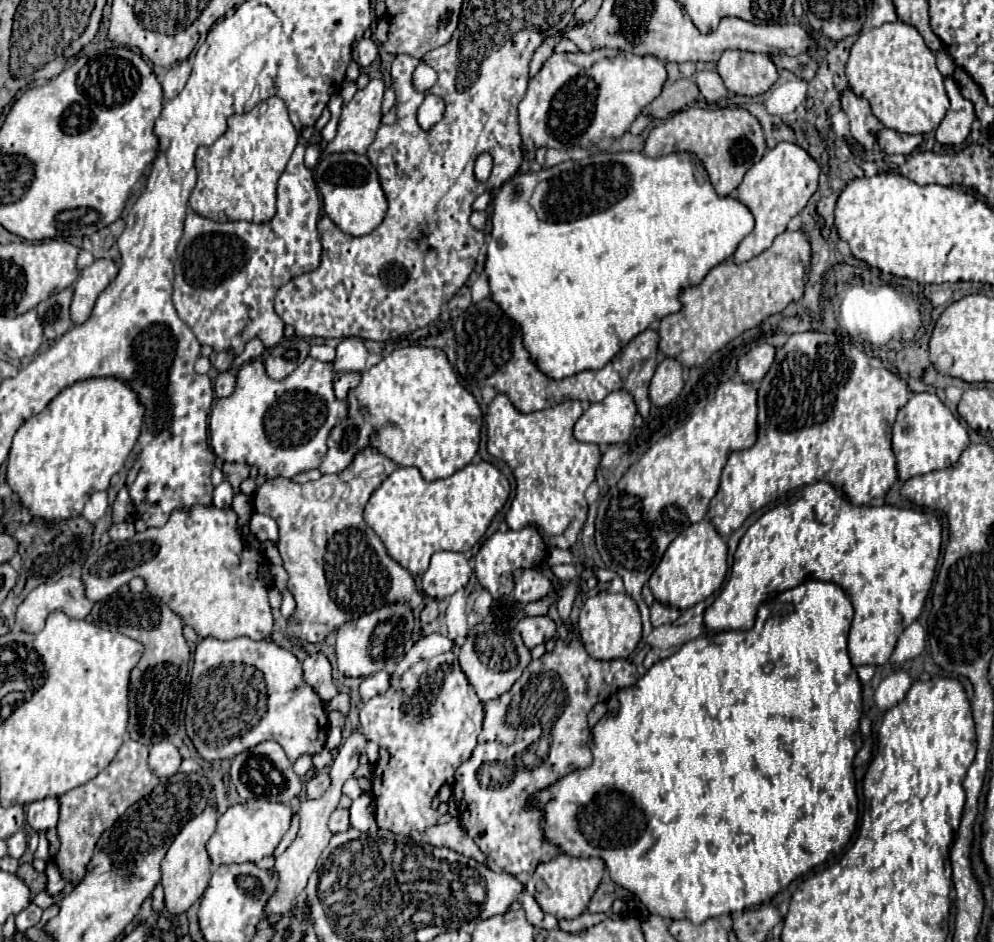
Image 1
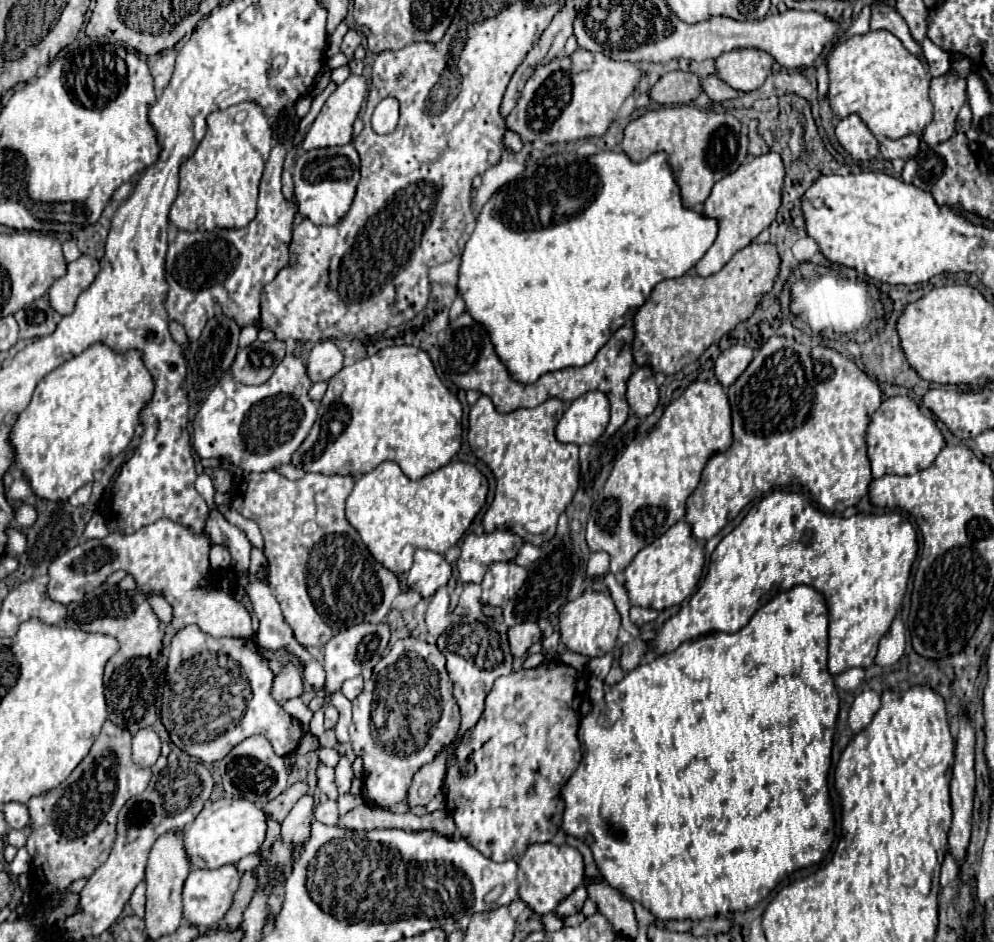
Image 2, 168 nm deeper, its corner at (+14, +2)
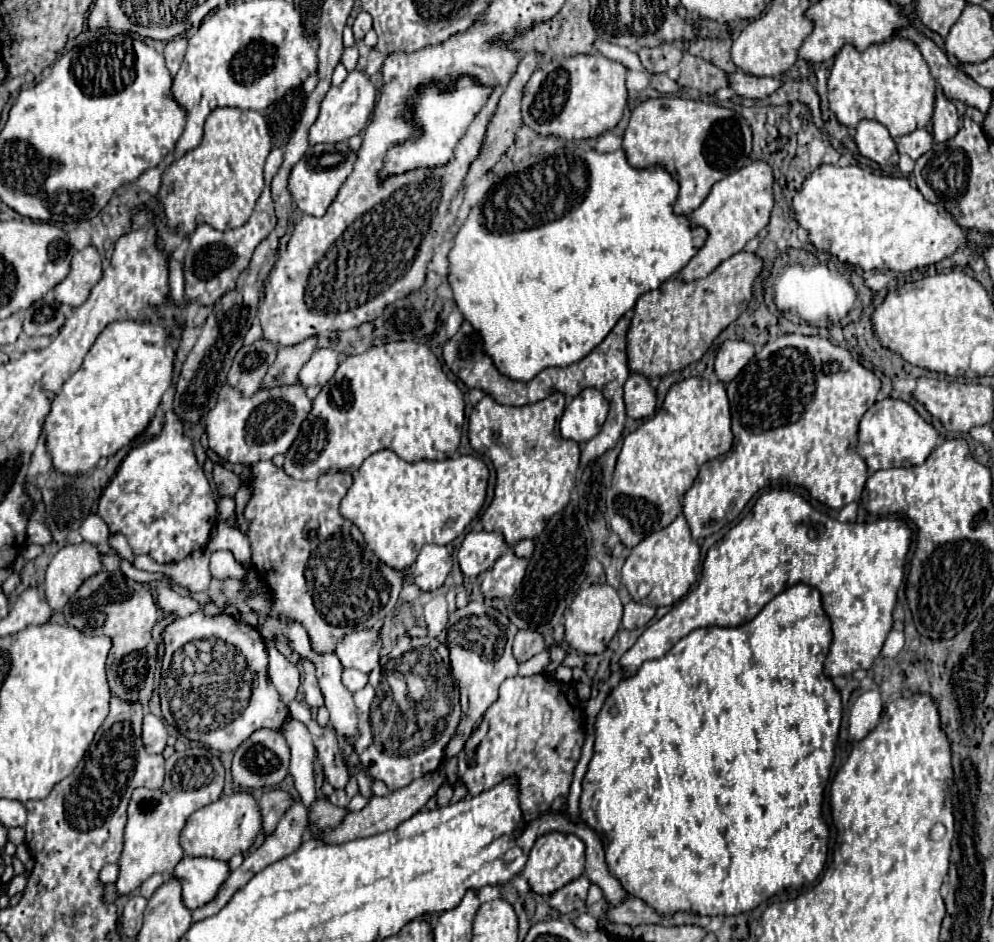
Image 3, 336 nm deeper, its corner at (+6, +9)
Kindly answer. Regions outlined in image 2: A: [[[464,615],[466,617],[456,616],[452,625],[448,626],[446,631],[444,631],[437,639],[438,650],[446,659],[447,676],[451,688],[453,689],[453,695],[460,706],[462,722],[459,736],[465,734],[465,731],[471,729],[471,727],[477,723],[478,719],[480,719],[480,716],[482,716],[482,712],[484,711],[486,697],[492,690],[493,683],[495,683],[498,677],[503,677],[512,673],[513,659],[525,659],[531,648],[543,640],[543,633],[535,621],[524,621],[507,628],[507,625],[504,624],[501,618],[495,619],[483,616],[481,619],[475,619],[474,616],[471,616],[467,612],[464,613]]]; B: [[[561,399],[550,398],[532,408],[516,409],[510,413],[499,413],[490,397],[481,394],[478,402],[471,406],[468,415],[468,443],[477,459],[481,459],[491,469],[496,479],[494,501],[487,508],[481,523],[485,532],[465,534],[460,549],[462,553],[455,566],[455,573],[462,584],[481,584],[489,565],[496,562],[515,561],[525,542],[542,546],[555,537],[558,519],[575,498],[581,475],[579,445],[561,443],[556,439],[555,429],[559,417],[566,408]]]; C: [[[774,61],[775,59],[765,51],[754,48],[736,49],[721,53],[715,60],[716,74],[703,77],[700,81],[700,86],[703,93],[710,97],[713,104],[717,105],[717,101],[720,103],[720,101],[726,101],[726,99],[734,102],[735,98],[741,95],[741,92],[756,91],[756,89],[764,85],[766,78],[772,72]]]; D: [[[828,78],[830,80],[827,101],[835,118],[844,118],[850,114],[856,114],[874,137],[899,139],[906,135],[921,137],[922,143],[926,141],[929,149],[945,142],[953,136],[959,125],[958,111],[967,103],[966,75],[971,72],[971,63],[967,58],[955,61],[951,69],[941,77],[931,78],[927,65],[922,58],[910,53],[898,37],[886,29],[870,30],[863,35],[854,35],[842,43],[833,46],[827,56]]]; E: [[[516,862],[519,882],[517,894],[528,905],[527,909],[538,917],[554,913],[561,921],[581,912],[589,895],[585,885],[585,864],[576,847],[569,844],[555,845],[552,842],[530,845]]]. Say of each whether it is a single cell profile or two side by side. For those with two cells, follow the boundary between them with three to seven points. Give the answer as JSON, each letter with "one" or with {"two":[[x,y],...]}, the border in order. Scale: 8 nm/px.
{"A":{"two":[[507,628],[506,637],[509,651],[515,657]]},"B":{"two":[[485,532],[489,532],[492,529],[508,529],[515,532],[524,542]]},"C":{"two":[[715,75],[728,85],[740,92]]},"D":{"two":[[931,78],[928,97],[932,106],[932,117],[923,129],[921,137]]},"E":{"two":[[584,884],[581,883],[554,912]]}}

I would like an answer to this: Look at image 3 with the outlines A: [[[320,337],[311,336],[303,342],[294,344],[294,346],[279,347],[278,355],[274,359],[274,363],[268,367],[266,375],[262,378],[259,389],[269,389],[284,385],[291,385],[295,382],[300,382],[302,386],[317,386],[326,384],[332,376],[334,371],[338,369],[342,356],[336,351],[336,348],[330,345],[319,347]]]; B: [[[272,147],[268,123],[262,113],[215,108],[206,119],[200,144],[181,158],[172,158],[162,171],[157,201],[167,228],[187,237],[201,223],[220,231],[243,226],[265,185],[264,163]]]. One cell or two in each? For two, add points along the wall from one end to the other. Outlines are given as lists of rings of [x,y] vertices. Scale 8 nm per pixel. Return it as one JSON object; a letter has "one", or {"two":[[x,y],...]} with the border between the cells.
{"A":{"two":[[318,346],[299,370],[297,381]]},"B":"one"}

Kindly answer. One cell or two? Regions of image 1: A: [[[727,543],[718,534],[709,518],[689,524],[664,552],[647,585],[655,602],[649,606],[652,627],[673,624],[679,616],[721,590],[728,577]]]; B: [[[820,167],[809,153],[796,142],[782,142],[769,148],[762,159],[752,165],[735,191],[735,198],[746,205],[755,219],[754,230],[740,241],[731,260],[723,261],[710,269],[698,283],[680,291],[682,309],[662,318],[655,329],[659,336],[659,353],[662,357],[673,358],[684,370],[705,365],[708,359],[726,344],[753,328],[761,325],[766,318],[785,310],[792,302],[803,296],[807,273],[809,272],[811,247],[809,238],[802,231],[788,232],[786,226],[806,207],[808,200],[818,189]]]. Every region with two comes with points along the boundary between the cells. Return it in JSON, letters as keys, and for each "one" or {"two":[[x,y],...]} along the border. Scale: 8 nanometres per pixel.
{"A":{"two":[[655,601],[657,600],[677,608],[682,613]]},"B":{"two":[[785,230],[772,240],[770,246],[748,260],[739,263],[730,261]]}}

